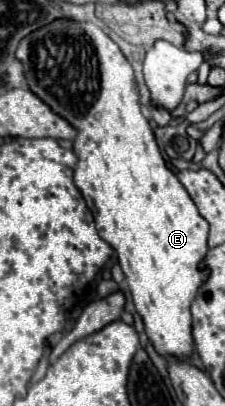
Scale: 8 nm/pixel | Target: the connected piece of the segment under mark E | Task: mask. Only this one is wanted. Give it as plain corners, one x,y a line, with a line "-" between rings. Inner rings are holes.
52,22
26,36
16,50
16,58
24,64
30,90
78,130
74,152
80,160
74,168
74,182
82,192
88,210
94,214
102,240
106,240
118,254
118,262
124,270
136,312
142,316
148,340
160,356
188,360
194,352
190,304
196,298
198,288
208,280
208,268
200,268
200,262
208,252
208,222
200,216
178,178
166,168
154,132
140,112
132,66
126,62
116,42
92,22

